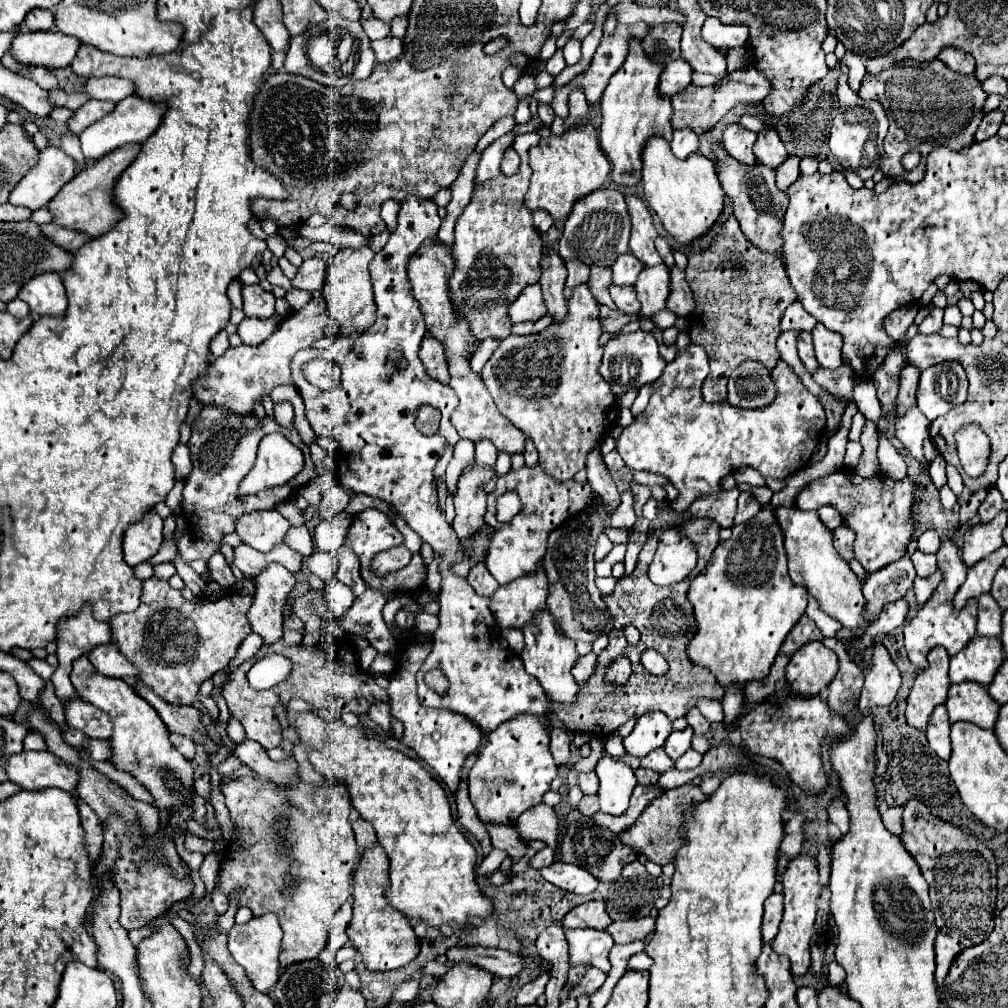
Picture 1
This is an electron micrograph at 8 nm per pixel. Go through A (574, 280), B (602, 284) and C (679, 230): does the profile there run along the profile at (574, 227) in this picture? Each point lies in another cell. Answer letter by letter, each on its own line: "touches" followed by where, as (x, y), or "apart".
A: touches (579, 261)
B: touches (600, 266)
C: apart

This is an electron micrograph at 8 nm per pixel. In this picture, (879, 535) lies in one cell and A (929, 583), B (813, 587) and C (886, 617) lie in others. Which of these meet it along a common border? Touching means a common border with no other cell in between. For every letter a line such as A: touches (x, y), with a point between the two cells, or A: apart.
A: apart
B: touches (805, 510)
C: apart

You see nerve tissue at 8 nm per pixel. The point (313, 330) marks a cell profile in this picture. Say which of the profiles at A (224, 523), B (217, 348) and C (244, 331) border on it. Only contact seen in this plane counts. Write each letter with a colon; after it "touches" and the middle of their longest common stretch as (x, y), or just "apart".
A: touches (227, 410)
B: touches (221, 354)
C: touches (264, 339)

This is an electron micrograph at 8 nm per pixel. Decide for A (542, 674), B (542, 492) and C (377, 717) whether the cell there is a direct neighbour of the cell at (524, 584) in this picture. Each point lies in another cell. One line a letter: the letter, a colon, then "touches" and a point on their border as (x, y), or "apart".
A: touches (532, 618)
B: touches (523, 576)
C: apart

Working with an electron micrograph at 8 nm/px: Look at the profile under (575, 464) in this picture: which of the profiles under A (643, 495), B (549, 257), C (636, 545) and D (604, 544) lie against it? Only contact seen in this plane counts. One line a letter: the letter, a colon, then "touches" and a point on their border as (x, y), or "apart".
A: apart
B: touches (566, 314)
C: apart
D: apart

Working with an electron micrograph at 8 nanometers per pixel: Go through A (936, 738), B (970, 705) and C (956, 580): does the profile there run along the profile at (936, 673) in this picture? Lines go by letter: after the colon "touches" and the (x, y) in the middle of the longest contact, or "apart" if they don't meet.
A: touches (931, 715)
B: touches (947, 694)
C: touches (929, 652)

